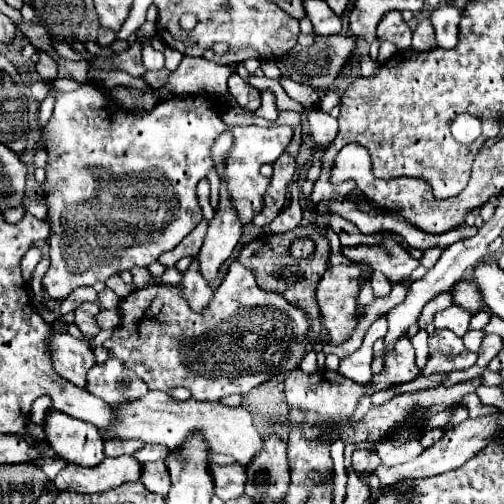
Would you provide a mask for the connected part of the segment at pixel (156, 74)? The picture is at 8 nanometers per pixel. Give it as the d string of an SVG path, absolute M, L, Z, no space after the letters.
M161 69L161 71L147 71L143 79L145 79L151 87L165 87L169 73L171 73L171 71L167 71L167 69Z

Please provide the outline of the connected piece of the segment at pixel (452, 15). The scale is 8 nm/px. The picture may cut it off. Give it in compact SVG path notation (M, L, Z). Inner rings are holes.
M441 5L431 13L431 25L435 29L439 47L453 49L457 45L459 19L461 19L461 9L453 5Z

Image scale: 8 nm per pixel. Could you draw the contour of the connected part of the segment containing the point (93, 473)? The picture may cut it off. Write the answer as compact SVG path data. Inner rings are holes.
M121 455L115 459L107 457L95 467L81 467L75 463L69 463L69 467L71 479L67 481L67 489L77 493L101 493L115 489L123 483L139 481L143 473L143 465L131 455Z

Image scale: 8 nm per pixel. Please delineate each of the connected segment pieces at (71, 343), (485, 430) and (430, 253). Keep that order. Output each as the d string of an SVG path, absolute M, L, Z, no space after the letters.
M53 331L49 343L51 345L47 345L47 351L51 355L53 369L69 383L85 387L85 375L89 367L95 365L91 347L85 341L71 337L69 333L57 333L57 331Z
M497 411L497 413L489 413L489 415L481 415L477 419L467 419L463 421L461 425L449 429L445 433L445 437L441 441L437 441L433 447L429 447L423 455L419 455L417 459L405 463L405 465L395 465L395 467L377 467L375 473L377 477L381 479L381 487L389 485L389 483L397 483L397 481L403 481L403 479L419 479L419 477L431 477L431 475L441 475L441 473L447 473L451 469L459 469L465 461L473 459L477 453L481 453L487 445L489 445L489 439L493 439L501 427L499 427L499 417L503 413Z
M434 247L431 249L427 249L426 251L424 251L424 255L420 259L420 263L426 269L430 269L438 261L438 259L442 255L443 251L444 251L444 249L441 249L441 247Z

